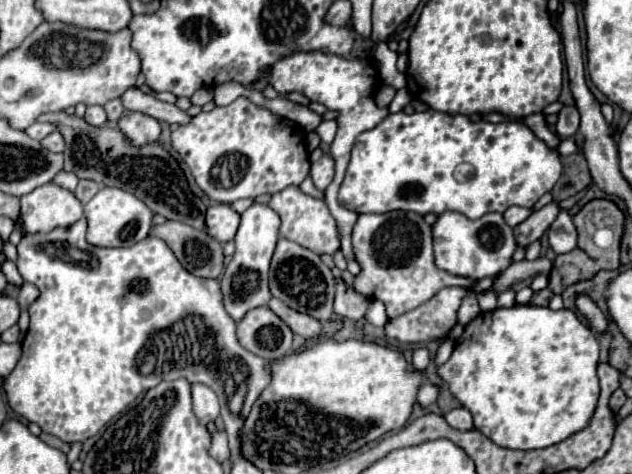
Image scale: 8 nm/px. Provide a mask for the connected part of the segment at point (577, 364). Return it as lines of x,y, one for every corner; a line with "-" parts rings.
516,304
512,308
478,314
464,328
450,360
440,366
438,372
450,384
450,392
460,404
472,412
476,430
502,448
532,450
558,444
588,424
600,394
596,376
598,352
594,332
584,326
574,312
566,308
554,312
550,308

